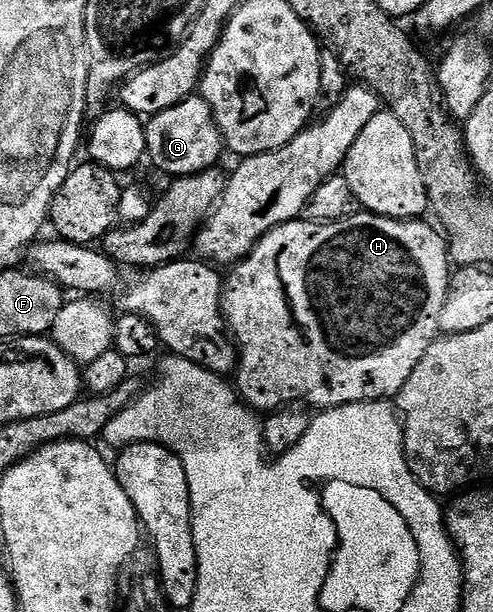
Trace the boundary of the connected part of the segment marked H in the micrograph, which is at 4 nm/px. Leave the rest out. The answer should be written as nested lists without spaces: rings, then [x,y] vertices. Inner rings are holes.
[[[357,210],[350,218],[329,224],[315,224],[312,220],[303,218],[291,220],[267,232],[249,256],[245,256],[229,271],[232,273],[224,280],[224,297],[220,300],[220,308],[224,312],[224,323],[228,325],[229,333],[238,349],[234,387],[249,408],[260,414],[271,414],[285,406],[303,402],[309,409],[327,410],[354,402],[391,401],[396,397],[402,386],[406,386],[406,378],[414,374],[414,366],[422,362],[422,354],[426,354],[426,350],[430,350],[430,346],[441,335],[442,302],[446,302],[450,279],[447,239],[435,227],[432,229],[430,225],[423,224],[424,222],[420,218],[395,220],[363,210]]]

